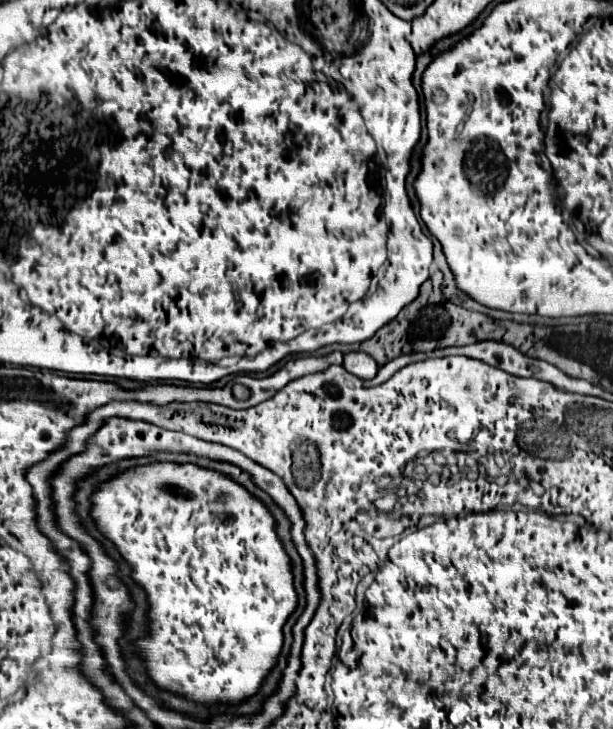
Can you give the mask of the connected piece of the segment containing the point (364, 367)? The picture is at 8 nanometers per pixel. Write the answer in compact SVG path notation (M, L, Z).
M346 353L344 369L356 375L358 379L372 379L378 373L378 365L366 353Z

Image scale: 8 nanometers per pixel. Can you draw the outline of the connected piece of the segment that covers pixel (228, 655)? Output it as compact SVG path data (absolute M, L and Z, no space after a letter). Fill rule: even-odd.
M152 463L146 467L136 467L128 473L122 473L114 477L112 481L100 485L100 489L92 495L92 517L96 519L100 531L118 547L120 555L132 565L132 579L138 581L148 594L152 609L149 618L152 619L150 639L140 639L136 645L140 647L140 655L144 657L148 665L148 673L154 679L154 683L162 689L170 689L186 699L198 701L198 703L240 703L246 697L254 695L268 671L274 667L276 657L282 649L282 625L286 623L288 615L296 609L296 591L292 585L292 571L290 571L290 559L284 553L276 533L274 533L274 519L268 513L266 507L258 499L254 499L244 487L228 479L226 475L220 475L216 471L202 469L198 465L176 465L176 463Z

